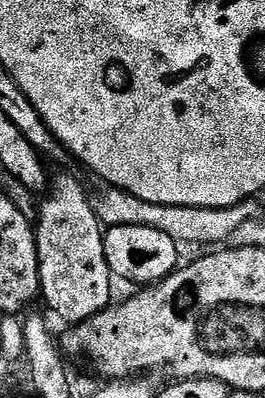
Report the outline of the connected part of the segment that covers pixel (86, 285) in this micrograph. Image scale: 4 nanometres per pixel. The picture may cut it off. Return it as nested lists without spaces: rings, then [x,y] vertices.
[[[71,175],[54,176],[53,190],[46,196],[47,200],[39,207],[39,223],[37,219],[37,226],[35,227],[35,244],[39,250],[39,289],[41,292],[42,302],[47,302],[47,307],[59,319],[64,319],[67,325],[78,325],[87,319],[91,319],[97,313],[107,310],[112,306],[113,298],[111,299],[111,283],[113,283],[113,276],[109,265],[106,263],[105,245],[103,244],[104,228],[96,215],[96,208],[91,203],[87,204],[87,195],[83,192],[83,187]]]

